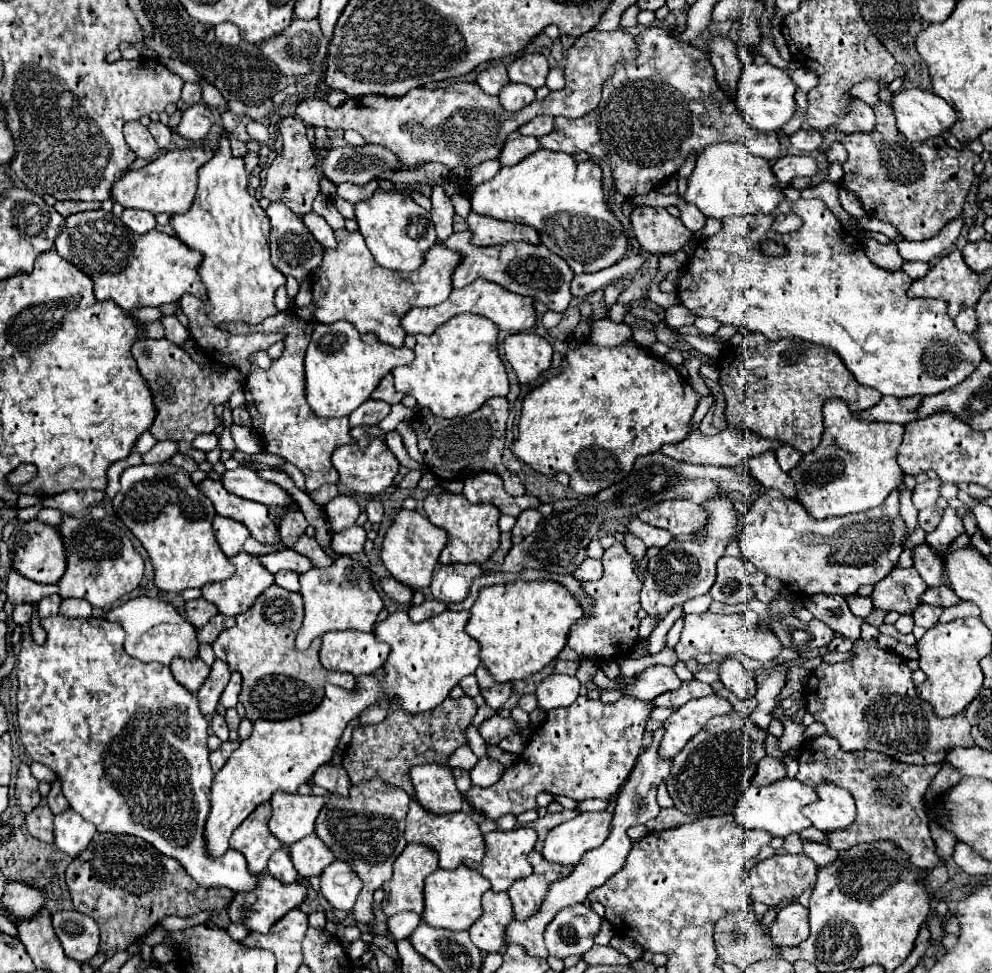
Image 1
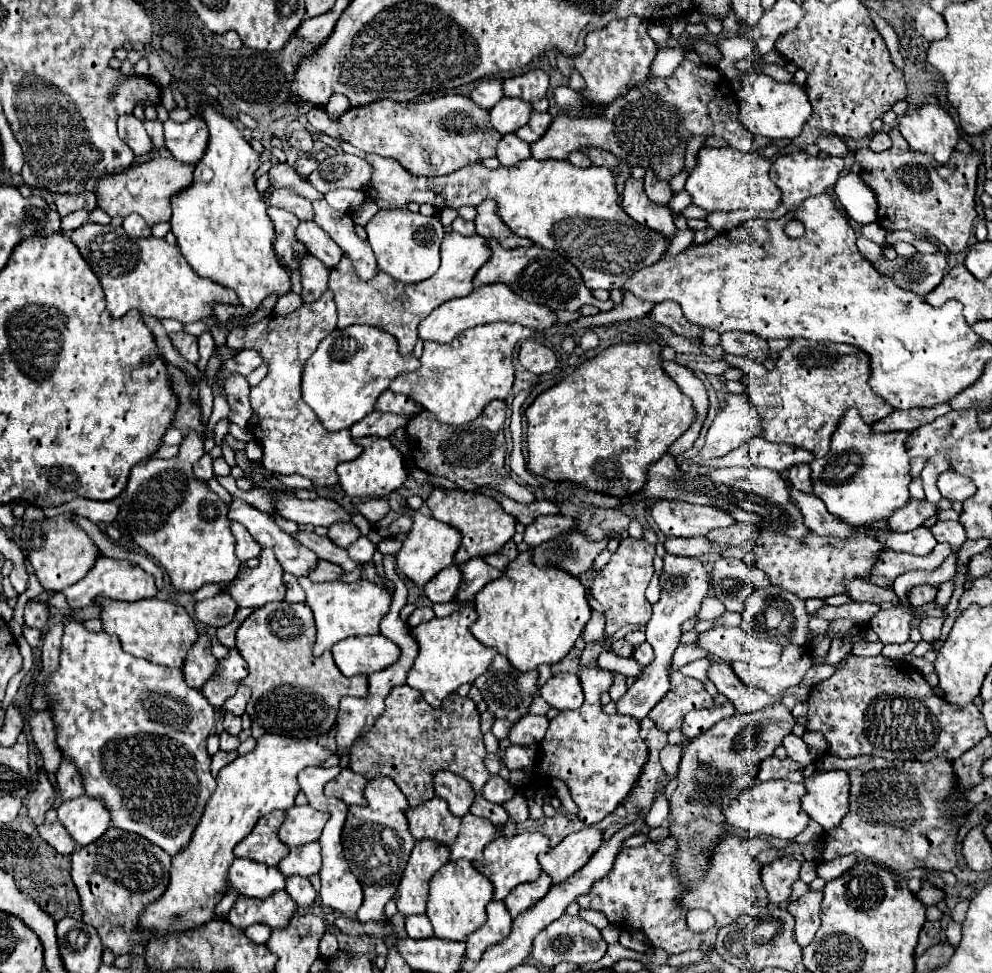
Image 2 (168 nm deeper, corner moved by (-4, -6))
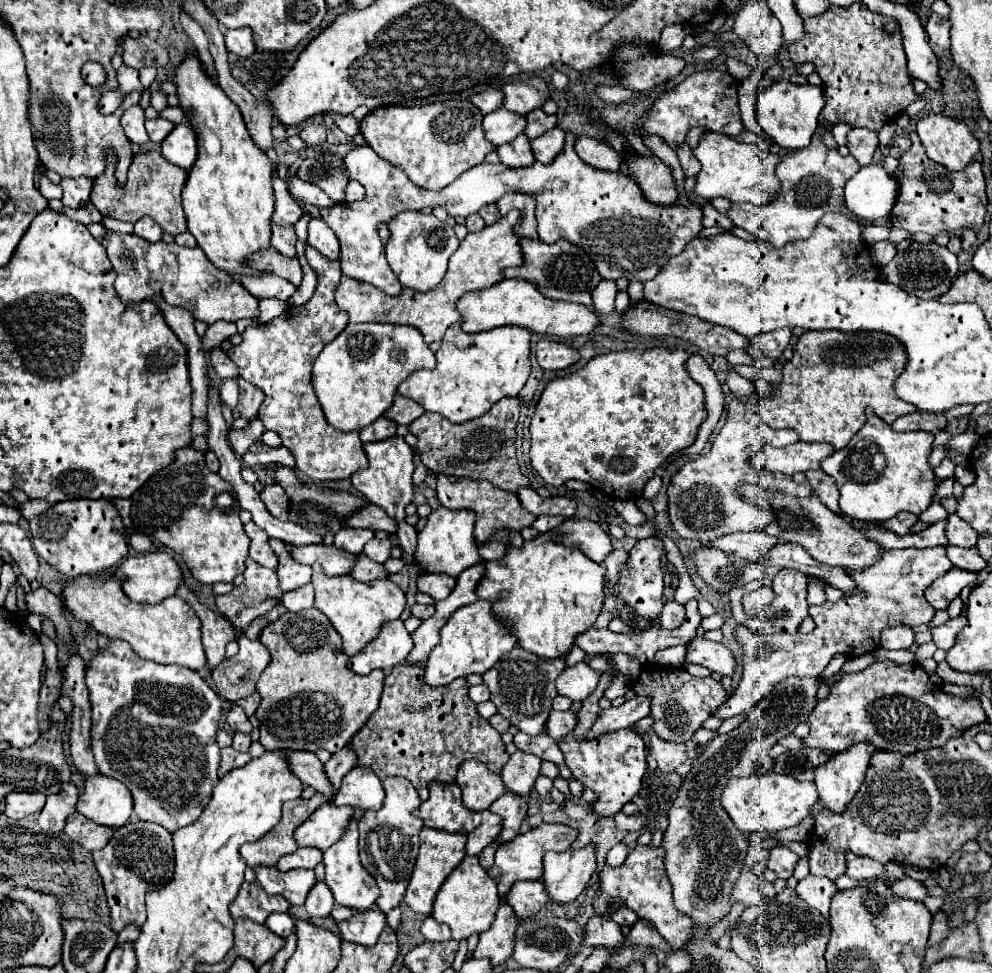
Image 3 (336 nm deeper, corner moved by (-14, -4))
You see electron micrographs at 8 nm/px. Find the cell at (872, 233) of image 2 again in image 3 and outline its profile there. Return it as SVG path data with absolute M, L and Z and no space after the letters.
M871 225L871 227L865 227L865 231L863 231L863 241L865 241L867 245L873 245L873 243L883 241L883 239L887 239L887 237L889 237L889 229L885 229L885 227Z

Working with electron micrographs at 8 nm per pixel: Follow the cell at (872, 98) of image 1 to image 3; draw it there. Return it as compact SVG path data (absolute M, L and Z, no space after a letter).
M895 122L885 123L882 129L878 133L879 148L884 150L889 144L892 143L892 139L895 136L897 125Z

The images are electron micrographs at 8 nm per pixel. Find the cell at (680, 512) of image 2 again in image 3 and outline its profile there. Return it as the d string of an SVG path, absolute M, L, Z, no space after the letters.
M757 395L749 399L733 399L729 405L729 415L719 435L715 437L711 451L703 457L687 461L673 477L667 489L669 493L669 519L673 529L683 539L695 539L703 545L737 531L761 531L775 521L775 511L767 499L761 505L751 505L743 495L739 495L739 485L757 485L763 491L785 493L793 497L807 497L811 493L809 483L797 485L791 477L773 471L755 471L751 467L751 455L761 451L761 447L783 447L799 441L799 435L791 429L771 429L763 423L757 413Z

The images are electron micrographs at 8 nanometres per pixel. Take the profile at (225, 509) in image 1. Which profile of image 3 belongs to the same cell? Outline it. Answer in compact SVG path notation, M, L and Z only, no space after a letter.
M303 545L303 547L291 547L293 557L303 565L321 563L323 571L327 575L349 575L357 563L357 555L351 555L347 551L337 549L335 545Z

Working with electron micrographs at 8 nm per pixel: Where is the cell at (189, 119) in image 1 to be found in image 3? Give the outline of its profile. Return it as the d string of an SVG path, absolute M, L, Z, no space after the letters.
M179 123L167 135L167 139L163 139L161 155L169 163L189 171L197 159L197 137L195 137L193 129L187 123Z

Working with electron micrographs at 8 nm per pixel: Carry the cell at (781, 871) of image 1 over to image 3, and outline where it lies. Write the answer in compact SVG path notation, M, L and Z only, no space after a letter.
M775 845L771 851L769 851L769 859L767 859L767 867L771 871L775 871L775 875L779 879L789 879L793 875L793 869L799 861L799 855L795 855L791 849L787 847L781 847L781 845Z

